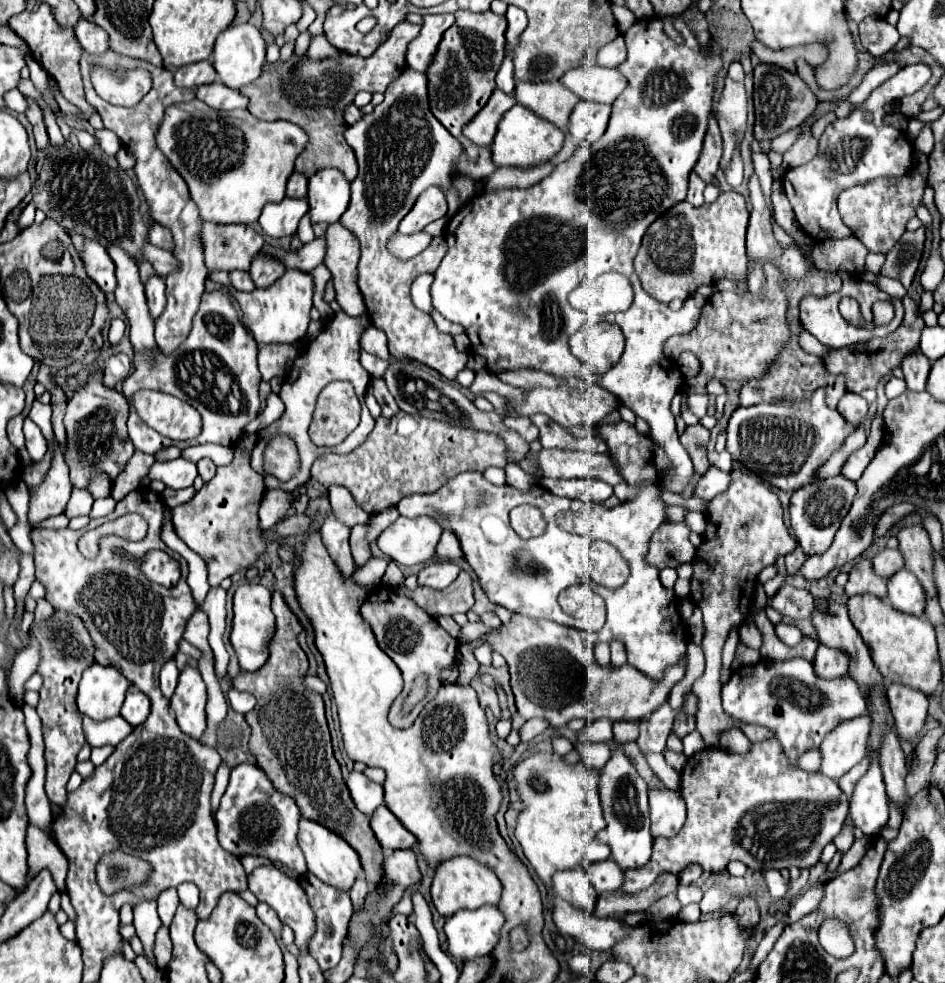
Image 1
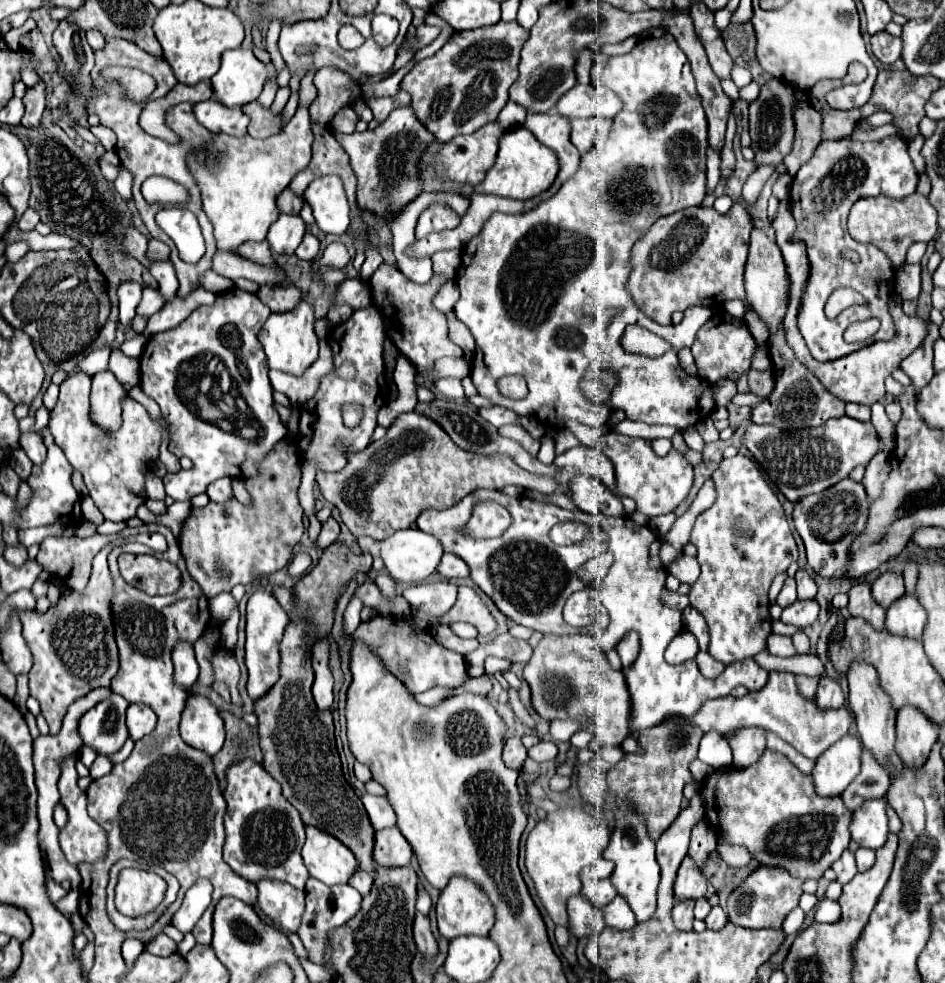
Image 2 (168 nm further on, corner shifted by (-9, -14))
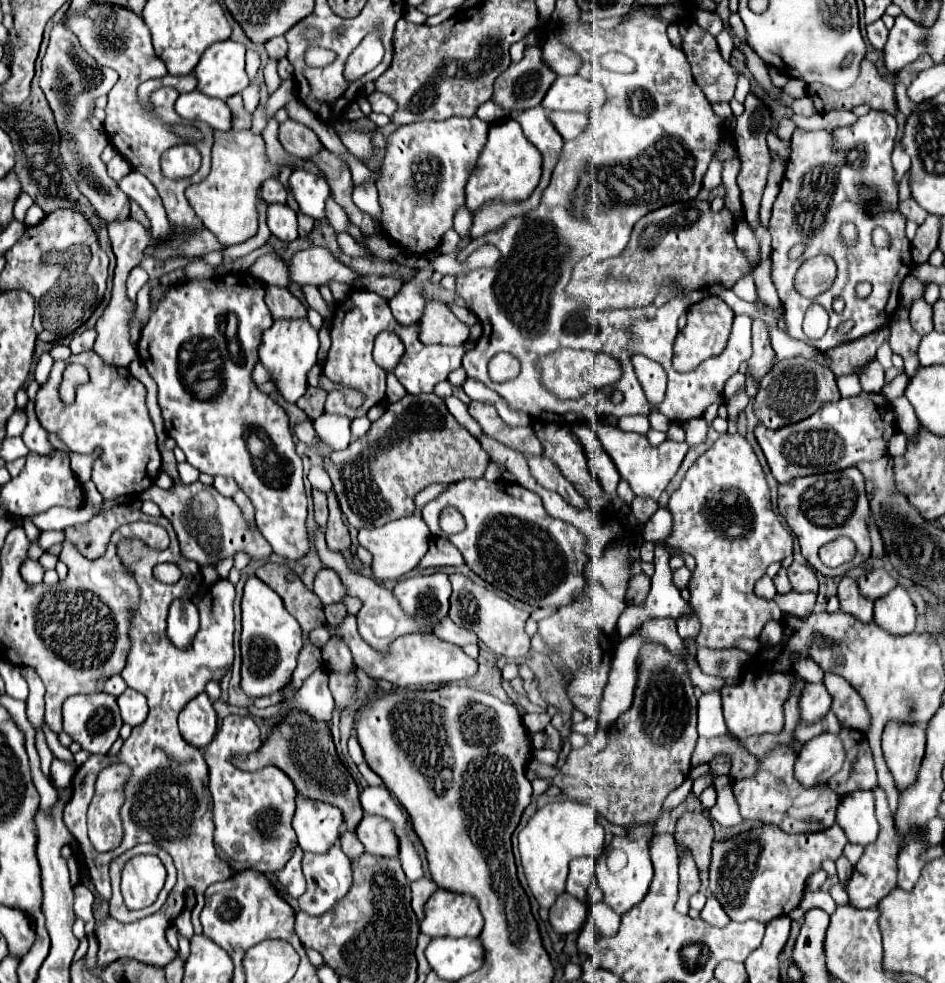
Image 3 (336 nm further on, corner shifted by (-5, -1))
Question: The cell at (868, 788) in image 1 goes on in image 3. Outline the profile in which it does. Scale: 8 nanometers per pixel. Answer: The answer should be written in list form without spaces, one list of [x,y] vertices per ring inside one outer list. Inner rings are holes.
[[[872,791],[852,793],[840,801],[836,823],[844,829],[850,843],[862,847],[870,845],[878,837],[878,821],[874,815],[874,795]]]

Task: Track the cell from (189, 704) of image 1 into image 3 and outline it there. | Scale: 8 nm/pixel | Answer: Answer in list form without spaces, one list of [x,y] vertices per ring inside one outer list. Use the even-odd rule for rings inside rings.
[[[206,693],[196,695],[180,711],[178,727],[180,727],[182,737],[198,749],[204,749],[214,739],[214,733],[218,727],[218,717],[216,717],[212,701]]]

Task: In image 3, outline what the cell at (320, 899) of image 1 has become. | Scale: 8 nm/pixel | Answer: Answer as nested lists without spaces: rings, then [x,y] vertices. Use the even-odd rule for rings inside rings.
[[[336,845],[336,849],[328,851],[328,857],[320,857],[320,855],[312,855],[312,853],[304,853],[302,857],[302,871],[308,883],[306,893],[298,899],[300,911],[308,913],[308,915],[324,915],[326,911],[330,911],[340,899],[346,897],[346,893],[352,887],[352,867],[348,857],[342,853],[340,845]]]

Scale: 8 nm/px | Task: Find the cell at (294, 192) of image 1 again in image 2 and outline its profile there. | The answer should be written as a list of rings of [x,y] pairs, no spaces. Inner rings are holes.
[[[288,188],[284,192],[278,194],[276,204],[278,204],[278,212],[280,214],[298,214],[302,208],[302,198],[298,198],[296,194],[292,194]]]

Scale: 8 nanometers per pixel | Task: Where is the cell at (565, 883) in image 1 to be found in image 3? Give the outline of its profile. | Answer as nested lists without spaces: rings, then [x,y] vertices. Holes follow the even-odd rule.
[[[562,893],[550,909],[550,923],[556,933],[574,933],[584,927],[588,919],[588,905],[570,893]]]

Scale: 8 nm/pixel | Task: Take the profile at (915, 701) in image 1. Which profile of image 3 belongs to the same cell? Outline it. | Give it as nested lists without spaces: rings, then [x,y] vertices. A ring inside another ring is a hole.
[[[890,721],[882,733],[882,751],[896,787],[906,789],[916,781],[920,761],[924,757],[926,727],[902,721]]]

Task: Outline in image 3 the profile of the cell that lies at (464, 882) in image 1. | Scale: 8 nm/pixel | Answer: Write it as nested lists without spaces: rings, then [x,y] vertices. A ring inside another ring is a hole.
[[[438,889],[426,903],[426,917],[420,931],[428,937],[478,937],[482,915],[472,895]]]

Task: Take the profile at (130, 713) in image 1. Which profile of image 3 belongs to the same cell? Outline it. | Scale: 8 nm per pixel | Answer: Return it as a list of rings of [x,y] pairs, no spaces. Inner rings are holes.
[[[126,689],[120,697],[118,697],[118,705],[120,705],[120,711],[122,711],[122,719],[124,723],[128,725],[140,725],[146,715],[148,715],[148,703],[146,703],[146,697],[138,691],[132,691],[132,689]]]

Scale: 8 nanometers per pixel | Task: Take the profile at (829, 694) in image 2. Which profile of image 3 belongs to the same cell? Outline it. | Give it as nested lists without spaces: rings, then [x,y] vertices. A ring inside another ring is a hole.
[[[806,683],[800,697],[800,715],[804,721],[812,723],[824,717],[832,707],[832,695],[824,687],[824,683]]]

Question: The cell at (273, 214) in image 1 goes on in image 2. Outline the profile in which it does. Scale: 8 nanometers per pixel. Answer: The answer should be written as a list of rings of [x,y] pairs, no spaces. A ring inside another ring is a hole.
[[[280,216],[268,232],[268,244],[270,250],[278,254],[294,254],[294,250],[300,246],[302,236],[306,232],[306,224],[300,216]]]

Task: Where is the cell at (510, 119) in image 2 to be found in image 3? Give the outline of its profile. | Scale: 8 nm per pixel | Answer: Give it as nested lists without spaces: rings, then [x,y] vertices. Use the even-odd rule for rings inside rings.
[[[490,99],[490,101],[486,101],[484,105],[480,105],[480,109],[476,111],[476,115],[482,119],[482,121],[486,121],[486,123],[498,123],[498,121],[502,121],[502,119],[506,119],[508,117],[508,111],[504,109],[504,107],[500,107],[494,99]]]

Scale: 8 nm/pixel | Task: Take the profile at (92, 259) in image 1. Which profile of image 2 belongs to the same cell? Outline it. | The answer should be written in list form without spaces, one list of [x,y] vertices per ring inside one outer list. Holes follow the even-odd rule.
[[[138,282],[120,284],[118,298],[120,298],[120,324],[130,330],[130,324],[136,316],[136,306],[142,298],[142,284],[138,284]]]

